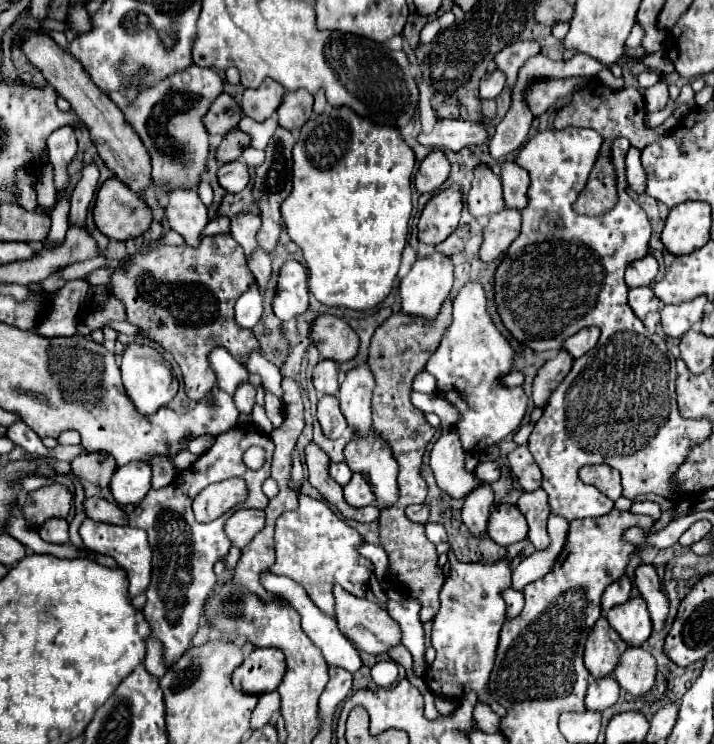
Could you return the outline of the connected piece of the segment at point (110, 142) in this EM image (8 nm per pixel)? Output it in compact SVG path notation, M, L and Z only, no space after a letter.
M22 32L22 34L26 36L26 42L22 44L24 54L44 74L48 84L62 98L66 98L70 102L70 106L76 112L76 116L88 126L90 138L96 144L100 158L116 174L116 178L120 182L124 182L136 194L144 194L148 188L152 188L154 182L152 182L150 154L148 154L144 142L140 142L140 136L126 122L126 118L120 112L120 108L108 98L108 94L104 94L104 90L100 90L92 82L92 78L82 68L82 64L76 58L72 58L72 54L64 52L62 48L58 48L52 38L48 38L44 34L36 34L36 32Z

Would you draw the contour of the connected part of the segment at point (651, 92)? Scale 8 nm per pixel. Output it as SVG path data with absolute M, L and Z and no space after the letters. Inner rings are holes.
M658 82L658 84L650 86L650 88L646 88L644 100L646 100L646 110L648 112L664 110L666 104L668 104L668 86L664 82Z

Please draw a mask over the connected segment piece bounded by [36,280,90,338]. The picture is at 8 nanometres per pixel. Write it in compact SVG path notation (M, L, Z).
M70 280L54 294L54 306L38 324L38 334L46 338L72 336L78 328L80 312L84 308L84 296L90 284L86 280Z

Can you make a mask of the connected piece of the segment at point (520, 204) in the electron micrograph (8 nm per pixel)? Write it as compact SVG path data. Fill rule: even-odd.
M506 160L500 168L500 180L502 180L502 188L504 188L506 206L524 210L526 190L528 190L528 182L530 182L528 172L524 168L520 168L516 162Z

